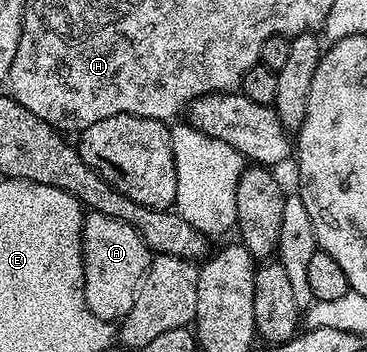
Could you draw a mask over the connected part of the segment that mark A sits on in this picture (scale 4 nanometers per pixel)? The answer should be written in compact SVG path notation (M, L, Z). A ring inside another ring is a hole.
M98 211L86 214L83 229L84 300L95 317L115 323L134 305L137 290L152 262L152 252L125 221Z

